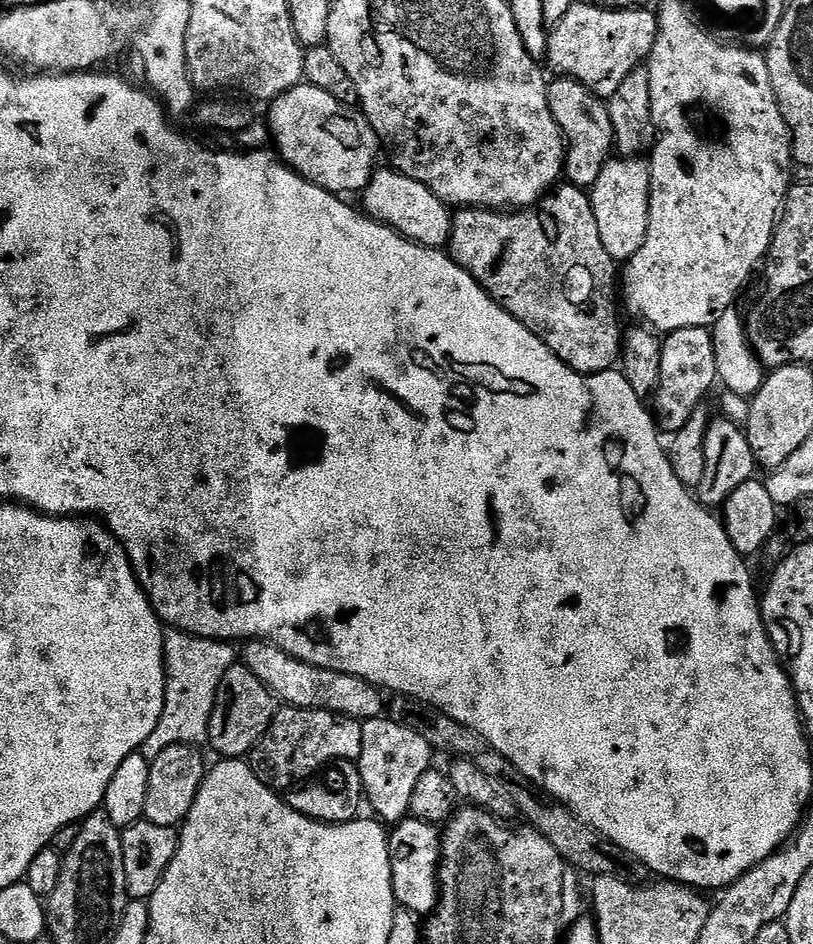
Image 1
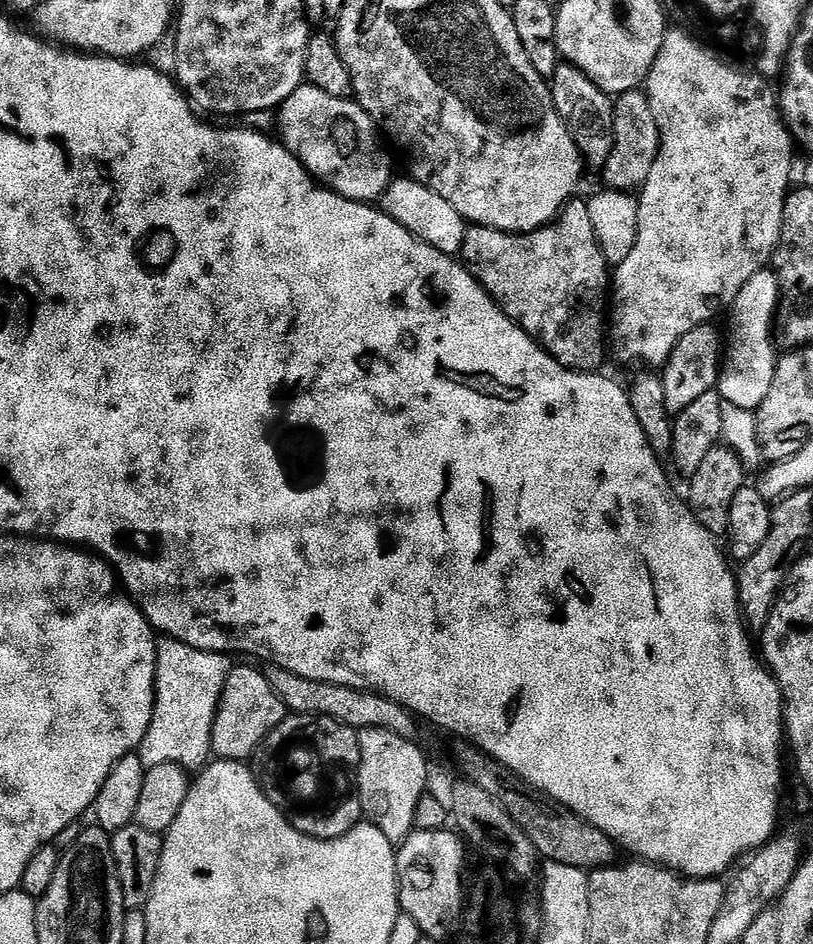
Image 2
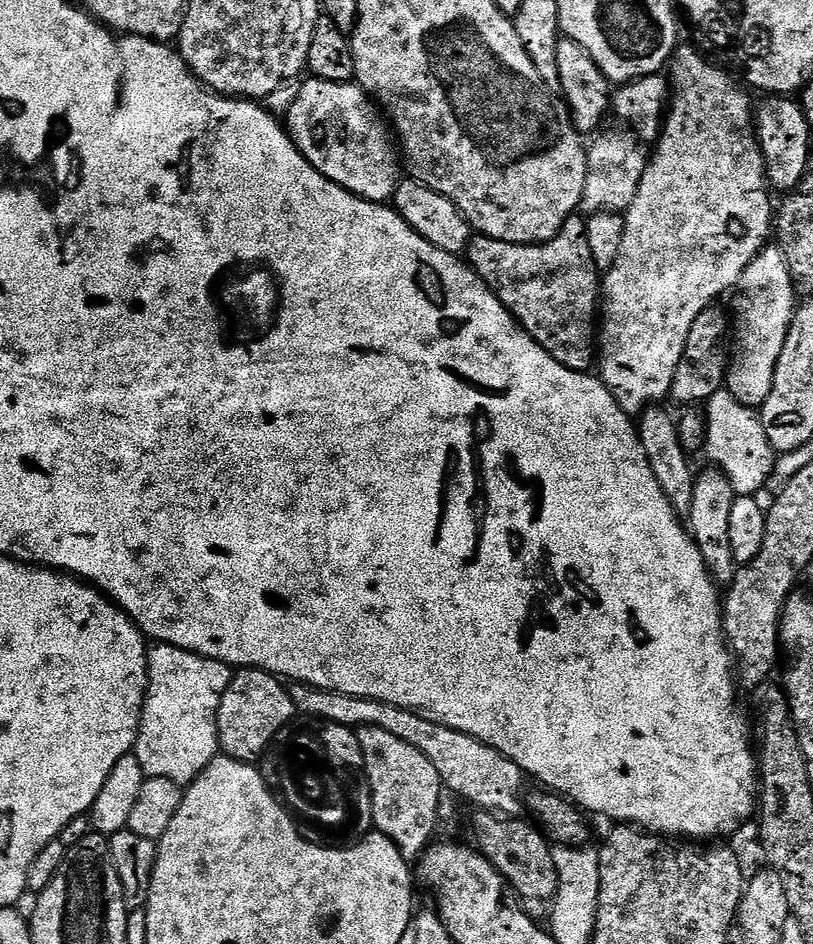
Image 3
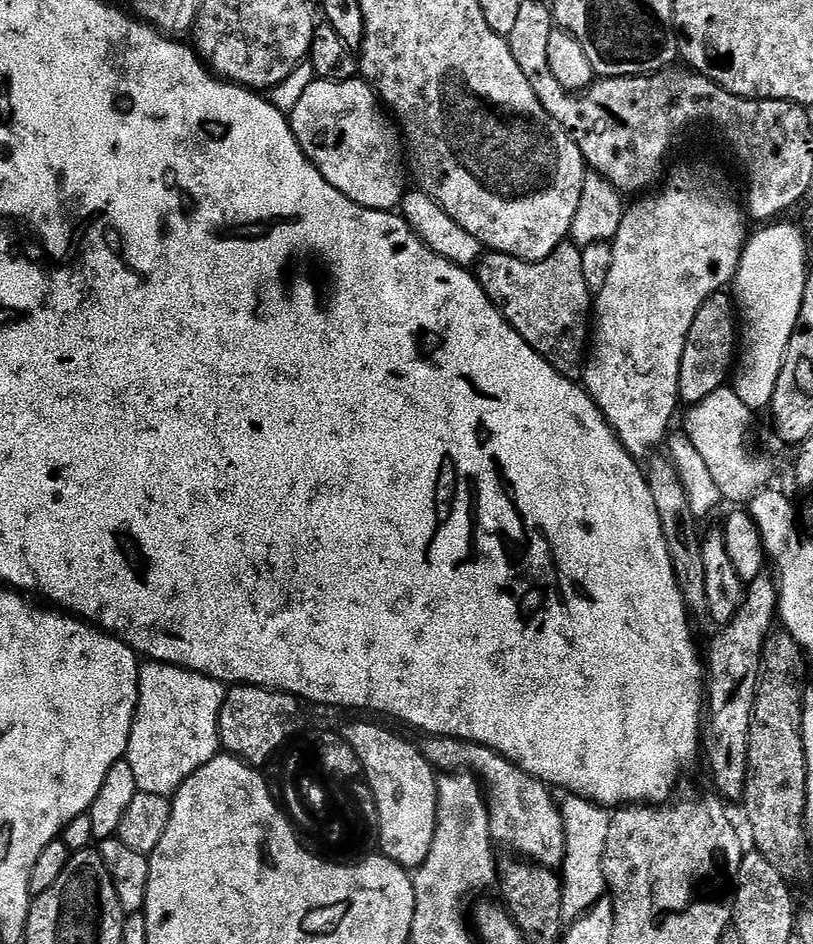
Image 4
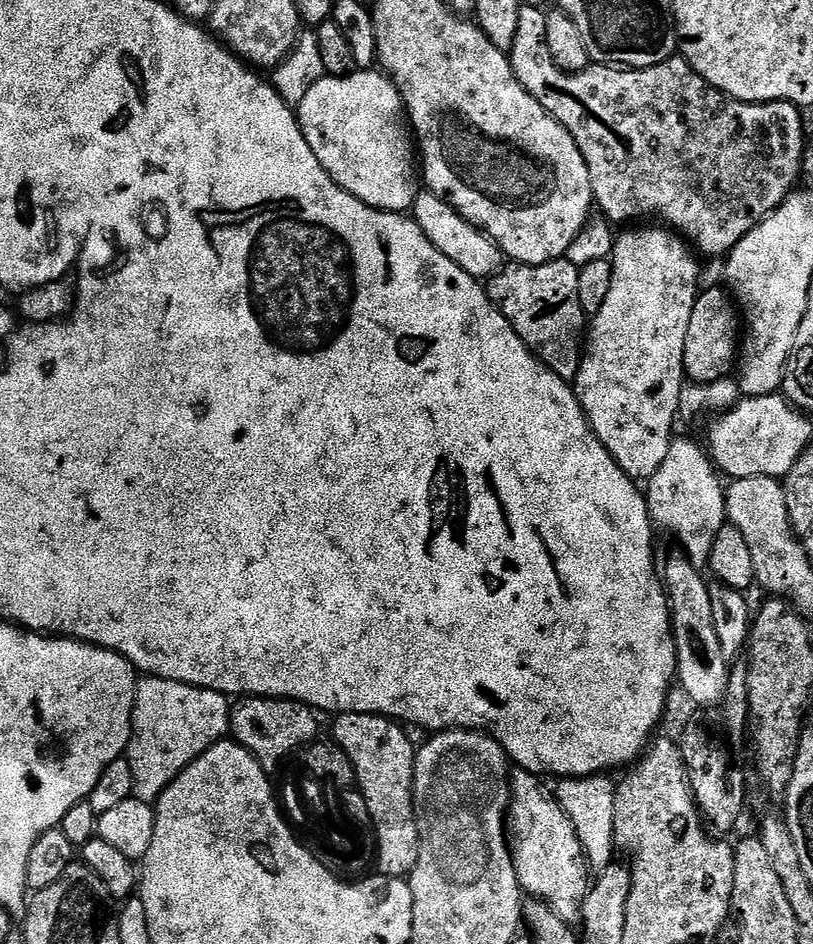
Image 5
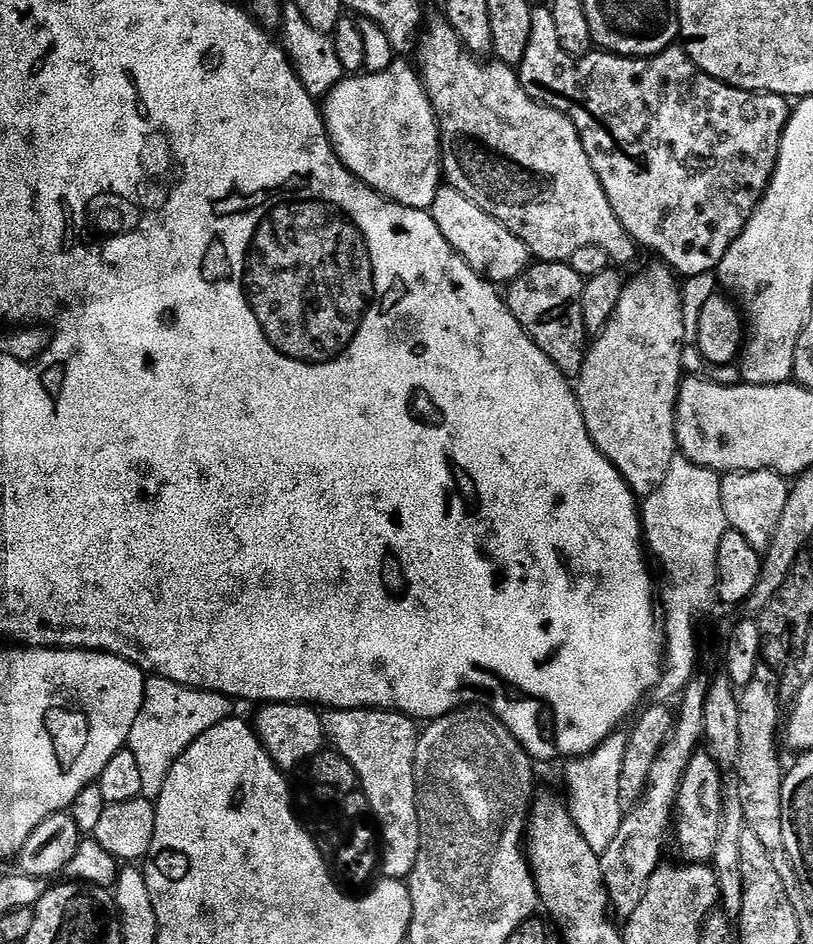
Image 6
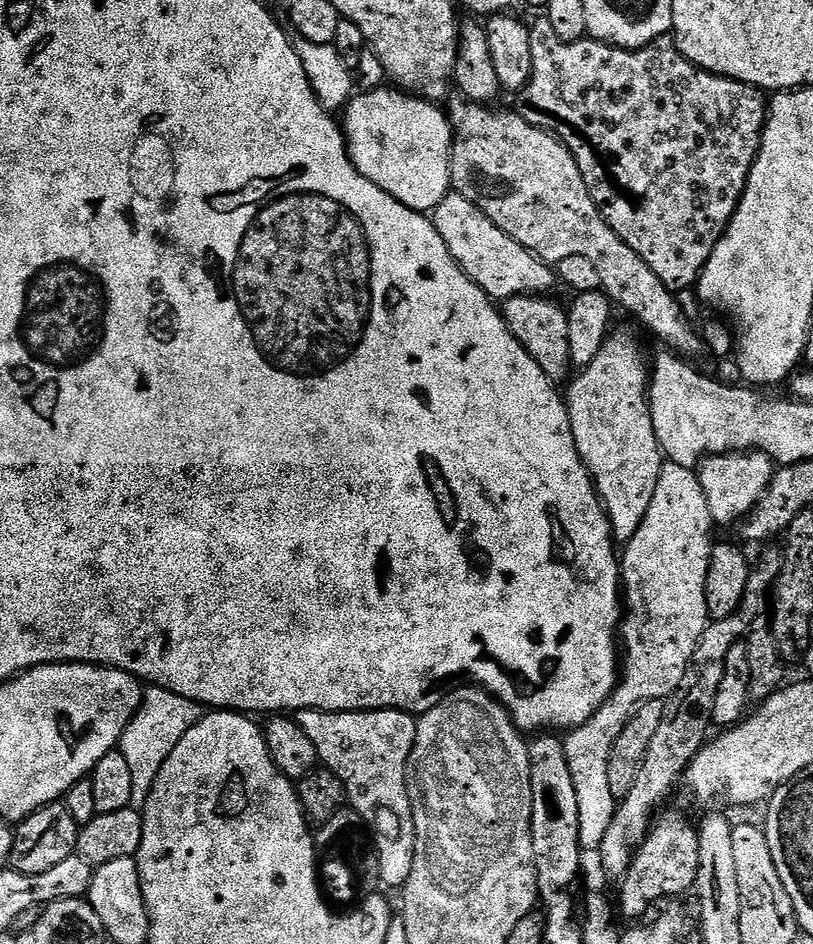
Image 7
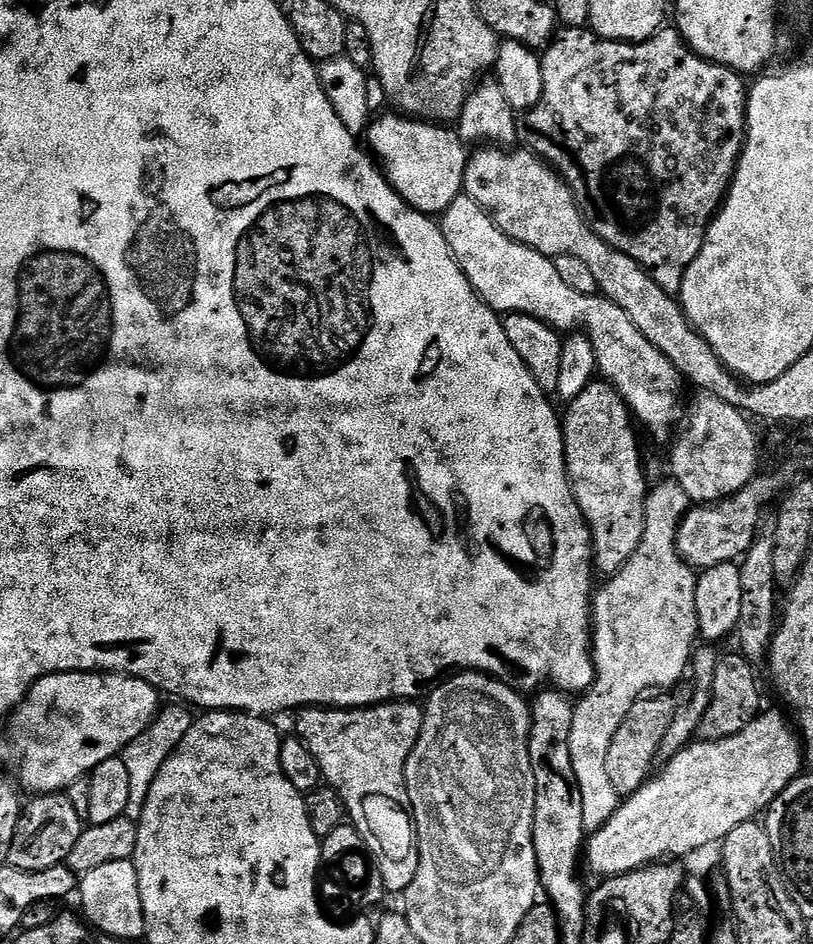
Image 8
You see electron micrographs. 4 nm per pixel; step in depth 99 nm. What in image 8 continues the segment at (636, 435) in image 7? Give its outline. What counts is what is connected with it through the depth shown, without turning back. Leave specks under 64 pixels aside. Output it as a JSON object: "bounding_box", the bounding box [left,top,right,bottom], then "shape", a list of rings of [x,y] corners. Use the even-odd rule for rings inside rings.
{"bounding_box":[562,382,650,577],"shape":[[[607,382],[588,384],[578,398],[567,401],[565,408],[568,409],[562,412],[564,453],[572,493],[592,532],[595,571],[610,577],[630,562],[630,554],[642,542],[650,483],[644,477],[637,425],[628,403]]]}

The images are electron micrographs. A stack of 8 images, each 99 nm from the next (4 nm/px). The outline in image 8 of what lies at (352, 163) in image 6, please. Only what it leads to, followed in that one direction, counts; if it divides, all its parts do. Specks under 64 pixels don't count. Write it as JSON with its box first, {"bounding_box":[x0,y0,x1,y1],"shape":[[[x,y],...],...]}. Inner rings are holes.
{"bounding_box":[366,114,469,214],"shape":[[[403,114],[386,115],[377,115],[371,121],[366,139],[372,143],[371,151],[388,177],[393,193],[405,200],[409,209],[425,214],[443,214],[450,202],[461,195],[464,186],[469,157],[464,141],[459,135],[452,133],[451,136],[444,129],[447,127],[436,122],[425,122]]]}

